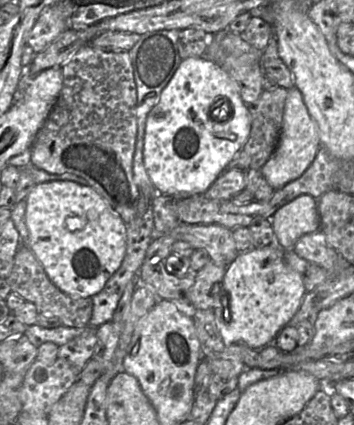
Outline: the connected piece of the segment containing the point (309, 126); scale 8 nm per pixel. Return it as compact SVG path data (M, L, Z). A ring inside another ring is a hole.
M294 86L288 90L278 144L270 158L260 168L262 176L277 190L300 177L313 162L319 149L320 137L316 122L309 114L300 90Z

